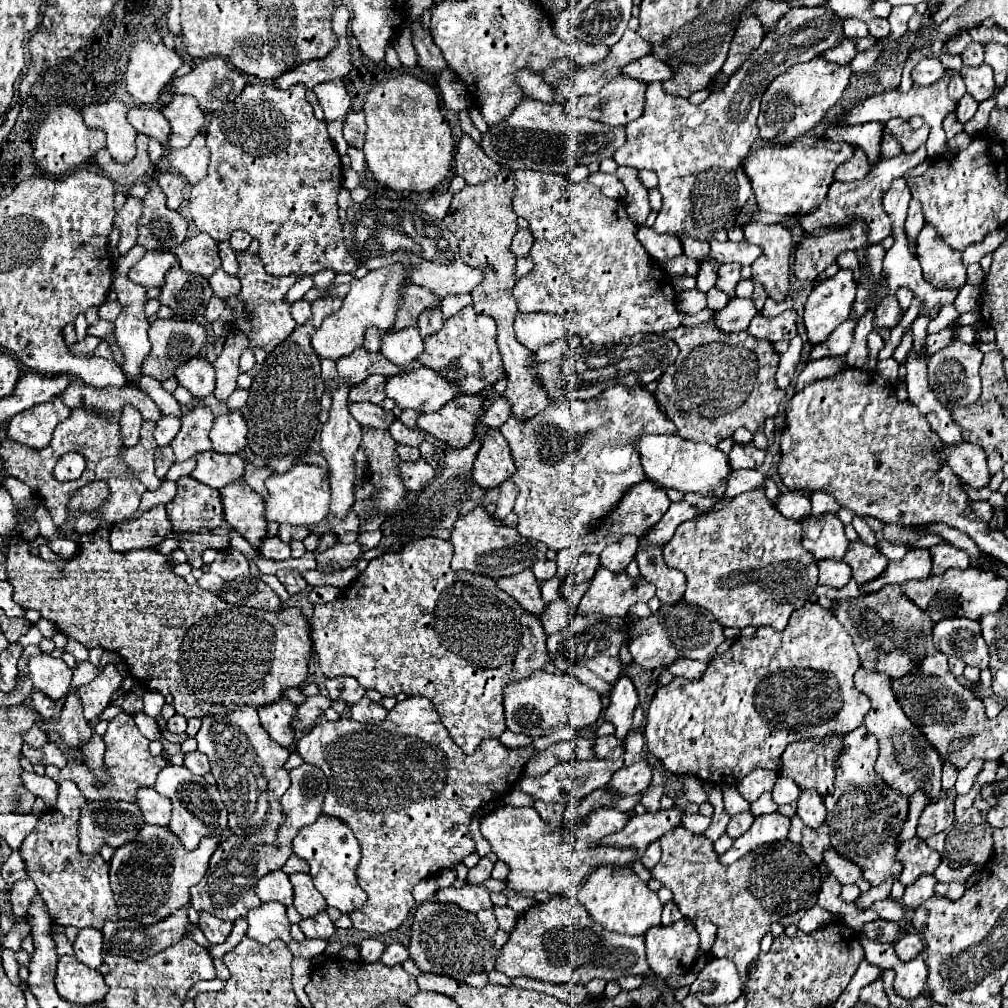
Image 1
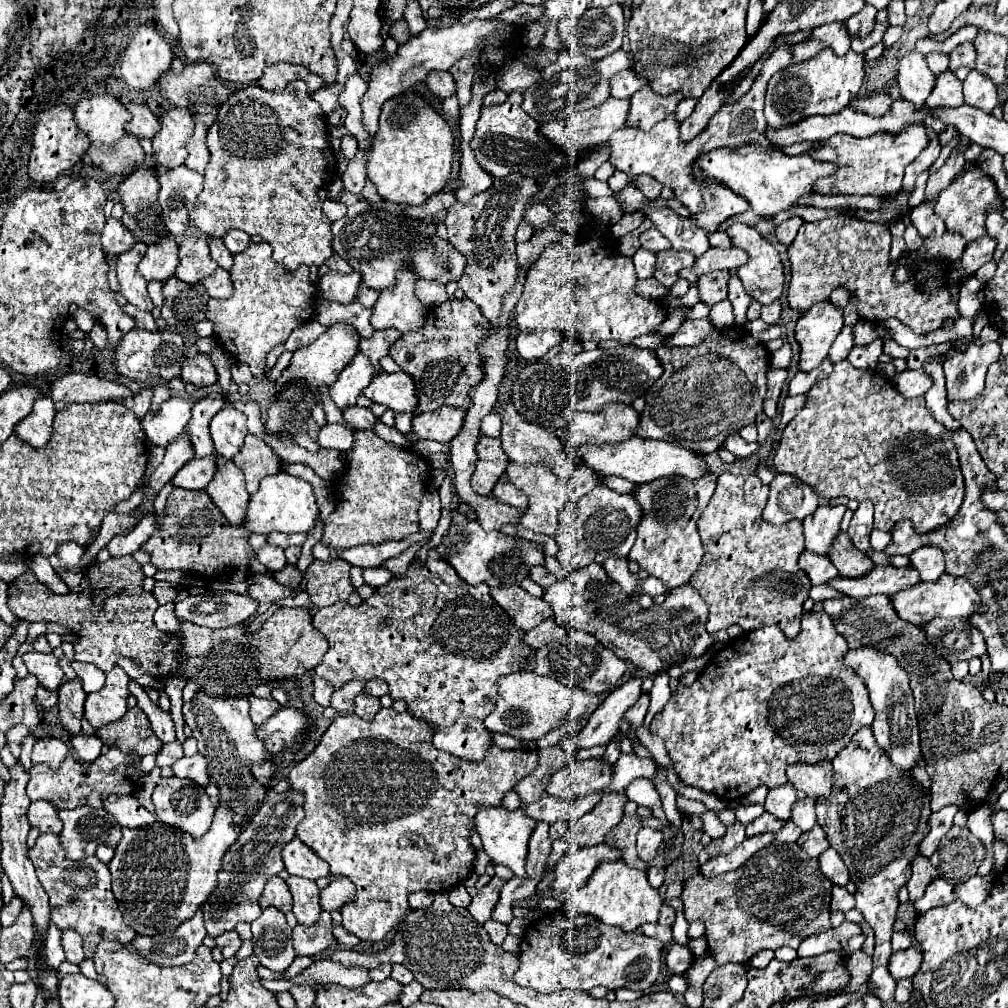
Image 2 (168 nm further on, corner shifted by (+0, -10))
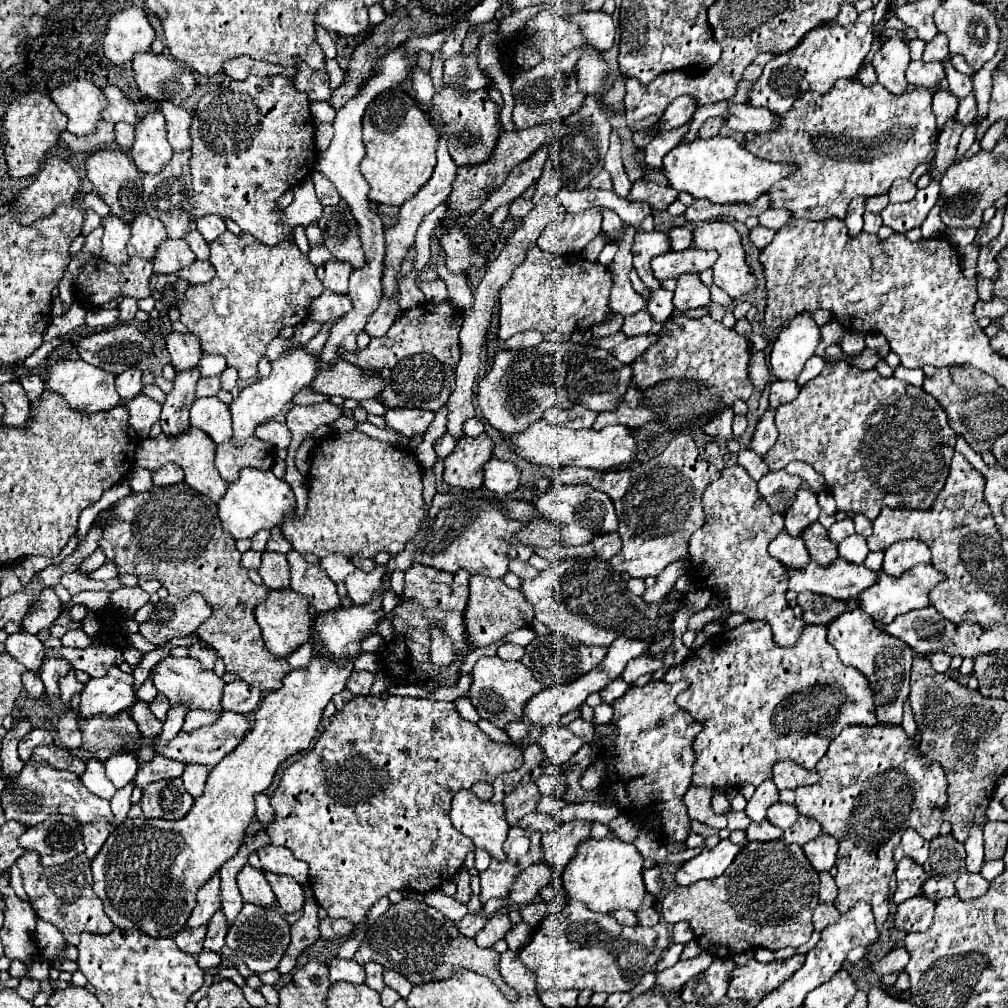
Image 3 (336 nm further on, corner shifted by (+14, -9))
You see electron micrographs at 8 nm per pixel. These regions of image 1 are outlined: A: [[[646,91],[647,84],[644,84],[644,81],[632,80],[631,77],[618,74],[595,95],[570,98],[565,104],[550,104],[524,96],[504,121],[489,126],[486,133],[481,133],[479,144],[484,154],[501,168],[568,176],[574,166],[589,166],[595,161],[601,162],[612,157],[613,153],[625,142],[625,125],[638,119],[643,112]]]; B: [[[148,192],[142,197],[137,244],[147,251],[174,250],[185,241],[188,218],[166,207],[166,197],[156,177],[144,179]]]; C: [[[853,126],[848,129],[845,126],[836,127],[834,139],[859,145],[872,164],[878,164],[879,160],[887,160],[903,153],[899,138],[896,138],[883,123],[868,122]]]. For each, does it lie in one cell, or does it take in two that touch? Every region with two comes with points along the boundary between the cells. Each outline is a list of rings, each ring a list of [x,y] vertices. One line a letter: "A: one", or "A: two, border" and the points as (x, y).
A: two, border (563, 104), (562, 110), (573, 118), (584, 116), (599, 120), (605, 124), (624, 126)
B: one
C: two, border (884, 125), (880, 134), (879, 159)

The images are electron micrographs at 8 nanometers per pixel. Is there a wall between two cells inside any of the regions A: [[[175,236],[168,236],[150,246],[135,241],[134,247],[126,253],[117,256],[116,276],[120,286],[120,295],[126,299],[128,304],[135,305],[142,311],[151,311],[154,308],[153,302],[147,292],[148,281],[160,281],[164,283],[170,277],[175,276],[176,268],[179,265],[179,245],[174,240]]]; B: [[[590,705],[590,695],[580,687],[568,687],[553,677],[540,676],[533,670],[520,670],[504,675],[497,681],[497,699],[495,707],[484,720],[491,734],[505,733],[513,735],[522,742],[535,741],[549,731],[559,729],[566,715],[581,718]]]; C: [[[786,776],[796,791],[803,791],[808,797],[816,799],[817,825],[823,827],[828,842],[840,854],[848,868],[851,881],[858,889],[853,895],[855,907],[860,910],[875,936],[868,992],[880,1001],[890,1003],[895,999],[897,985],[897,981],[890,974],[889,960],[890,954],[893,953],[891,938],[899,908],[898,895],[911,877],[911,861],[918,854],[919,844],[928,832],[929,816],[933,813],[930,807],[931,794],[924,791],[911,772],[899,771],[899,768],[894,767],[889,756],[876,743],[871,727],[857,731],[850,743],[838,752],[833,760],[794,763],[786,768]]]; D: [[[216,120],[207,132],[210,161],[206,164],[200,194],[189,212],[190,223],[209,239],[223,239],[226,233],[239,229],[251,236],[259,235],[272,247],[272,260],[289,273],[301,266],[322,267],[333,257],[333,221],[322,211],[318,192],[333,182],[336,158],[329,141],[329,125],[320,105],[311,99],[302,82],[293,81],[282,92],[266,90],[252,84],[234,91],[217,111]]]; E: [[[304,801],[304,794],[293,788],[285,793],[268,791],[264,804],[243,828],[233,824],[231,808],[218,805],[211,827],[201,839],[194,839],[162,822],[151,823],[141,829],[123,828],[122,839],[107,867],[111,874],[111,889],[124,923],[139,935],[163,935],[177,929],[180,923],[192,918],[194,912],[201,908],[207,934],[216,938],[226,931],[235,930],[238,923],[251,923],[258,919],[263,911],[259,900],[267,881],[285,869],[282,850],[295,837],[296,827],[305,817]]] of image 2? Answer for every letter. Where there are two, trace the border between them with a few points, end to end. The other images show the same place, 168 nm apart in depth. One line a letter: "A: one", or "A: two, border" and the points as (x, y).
A: two, border (147, 246), (136, 268), (137, 272), (147, 281)
B: one
C: two, border (832, 760), (833, 775), (830, 793), (826, 797), (818, 797), (816, 799)
D: one
E: two, border (241, 828), (237, 839), (222, 856), (221, 867), (216, 874), (216, 885), (201, 907)

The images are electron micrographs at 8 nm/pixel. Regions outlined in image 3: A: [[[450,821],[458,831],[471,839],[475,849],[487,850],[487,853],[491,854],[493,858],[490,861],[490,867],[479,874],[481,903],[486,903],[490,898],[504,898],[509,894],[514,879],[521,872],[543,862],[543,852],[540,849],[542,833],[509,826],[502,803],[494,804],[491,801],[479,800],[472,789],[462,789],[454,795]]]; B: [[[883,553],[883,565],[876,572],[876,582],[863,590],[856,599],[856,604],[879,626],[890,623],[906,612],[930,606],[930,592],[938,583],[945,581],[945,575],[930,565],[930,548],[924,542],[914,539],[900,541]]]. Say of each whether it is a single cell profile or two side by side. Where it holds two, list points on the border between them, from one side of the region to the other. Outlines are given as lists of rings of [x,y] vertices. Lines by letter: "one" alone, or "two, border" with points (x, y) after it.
A: two, border (511, 827), (502, 844), (505, 856), (501, 860), (493, 859)
B: two, border (929, 563), (916, 564), (904, 573), (896, 576), (882, 569)

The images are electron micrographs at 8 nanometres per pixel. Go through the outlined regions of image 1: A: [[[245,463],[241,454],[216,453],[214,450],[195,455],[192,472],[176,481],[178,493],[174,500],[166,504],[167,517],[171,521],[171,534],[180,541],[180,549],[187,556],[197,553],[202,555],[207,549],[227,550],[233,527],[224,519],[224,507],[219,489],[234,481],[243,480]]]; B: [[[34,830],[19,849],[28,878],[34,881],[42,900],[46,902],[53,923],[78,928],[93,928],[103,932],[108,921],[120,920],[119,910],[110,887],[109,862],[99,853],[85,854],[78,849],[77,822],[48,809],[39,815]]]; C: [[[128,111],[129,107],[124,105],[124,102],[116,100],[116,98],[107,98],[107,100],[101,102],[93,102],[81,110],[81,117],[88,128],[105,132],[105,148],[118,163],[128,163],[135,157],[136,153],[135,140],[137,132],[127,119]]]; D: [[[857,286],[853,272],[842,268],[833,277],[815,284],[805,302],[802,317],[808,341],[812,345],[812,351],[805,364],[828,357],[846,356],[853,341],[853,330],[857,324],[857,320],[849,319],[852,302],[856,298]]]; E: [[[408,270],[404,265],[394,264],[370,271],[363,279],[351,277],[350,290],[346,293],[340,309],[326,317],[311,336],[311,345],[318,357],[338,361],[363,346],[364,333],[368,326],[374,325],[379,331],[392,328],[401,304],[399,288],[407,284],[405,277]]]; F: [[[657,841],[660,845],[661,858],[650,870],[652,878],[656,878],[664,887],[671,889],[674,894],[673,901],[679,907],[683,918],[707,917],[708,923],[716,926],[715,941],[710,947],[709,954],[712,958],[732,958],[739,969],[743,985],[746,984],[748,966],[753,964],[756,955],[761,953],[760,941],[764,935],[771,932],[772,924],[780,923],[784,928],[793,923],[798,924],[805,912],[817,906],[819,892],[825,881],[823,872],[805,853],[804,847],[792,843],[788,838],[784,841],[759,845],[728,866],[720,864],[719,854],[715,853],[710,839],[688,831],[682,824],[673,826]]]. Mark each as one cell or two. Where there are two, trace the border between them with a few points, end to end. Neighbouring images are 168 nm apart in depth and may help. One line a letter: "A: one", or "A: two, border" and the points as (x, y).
A: two, border (190, 476), (204, 483), (218, 490)
B: one
C: one
D: two, border (848, 317), (821, 342), (812, 346)
E: one
F: one

